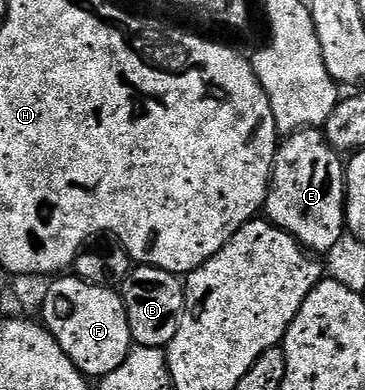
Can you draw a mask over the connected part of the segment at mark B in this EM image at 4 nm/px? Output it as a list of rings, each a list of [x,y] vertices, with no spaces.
[[[152,265],[132,268],[131,274],[121,286],[123,306],[129,319],[131,340],[141,347],[157,347],[166,350],[167,344],[177,335],[181,315],[185,307],[185,285],[176,274]]]

